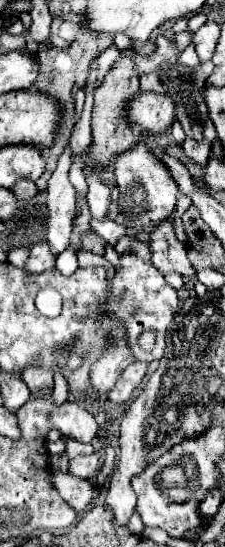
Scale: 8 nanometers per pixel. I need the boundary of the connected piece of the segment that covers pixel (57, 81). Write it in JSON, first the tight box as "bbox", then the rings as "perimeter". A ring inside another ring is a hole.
{"bbox":[33,29,113,191],"perimeter":[[[79,29],[77,39],[65,51],[63,49],[41,49],[39,47],[39,59],[37,59],[39,61],[39,77],[33,85],[33,89],[41,91],[45,95],[53,95],[53,99],[57,101],[57,105],[61,109],[61,125],[57,125],[57,137],[55,137],[53,145],[49,149],[39,149],[45,157],[45,163],[47,163],[45,173],[35,181],[39,191],[47,189],[47,181],[49,181],[51,173],[55,171],[57,157],[63,153],[65,145],[69,143],[69,137],[71,137],[71,131],[73,131],[73,125],[75,125],[75,119],[73,119],[75,93],[85,87],[87,77],[89,77],[89,69],[91,69],[91,61],[97,59],[107,47],[111,47],[111,43],[113,43],[113,35],[93,35],[93,31],[89,31],[89,29]]]}

